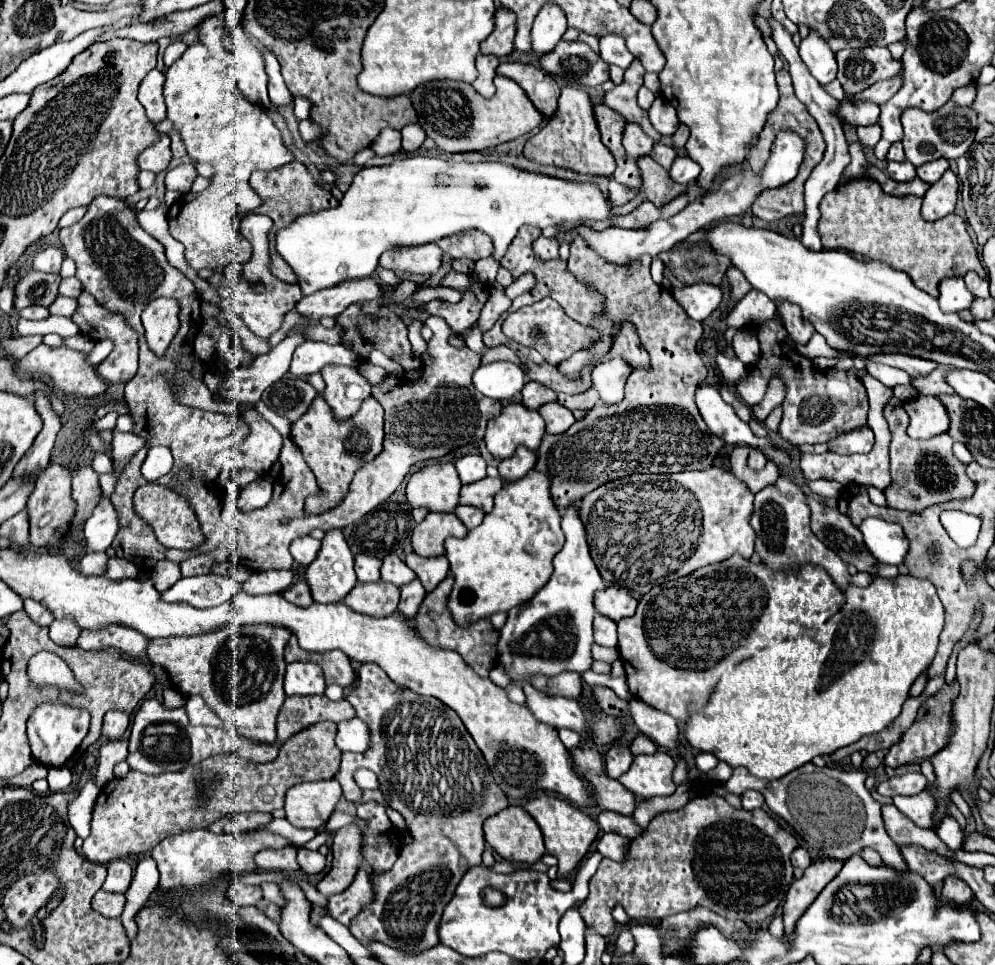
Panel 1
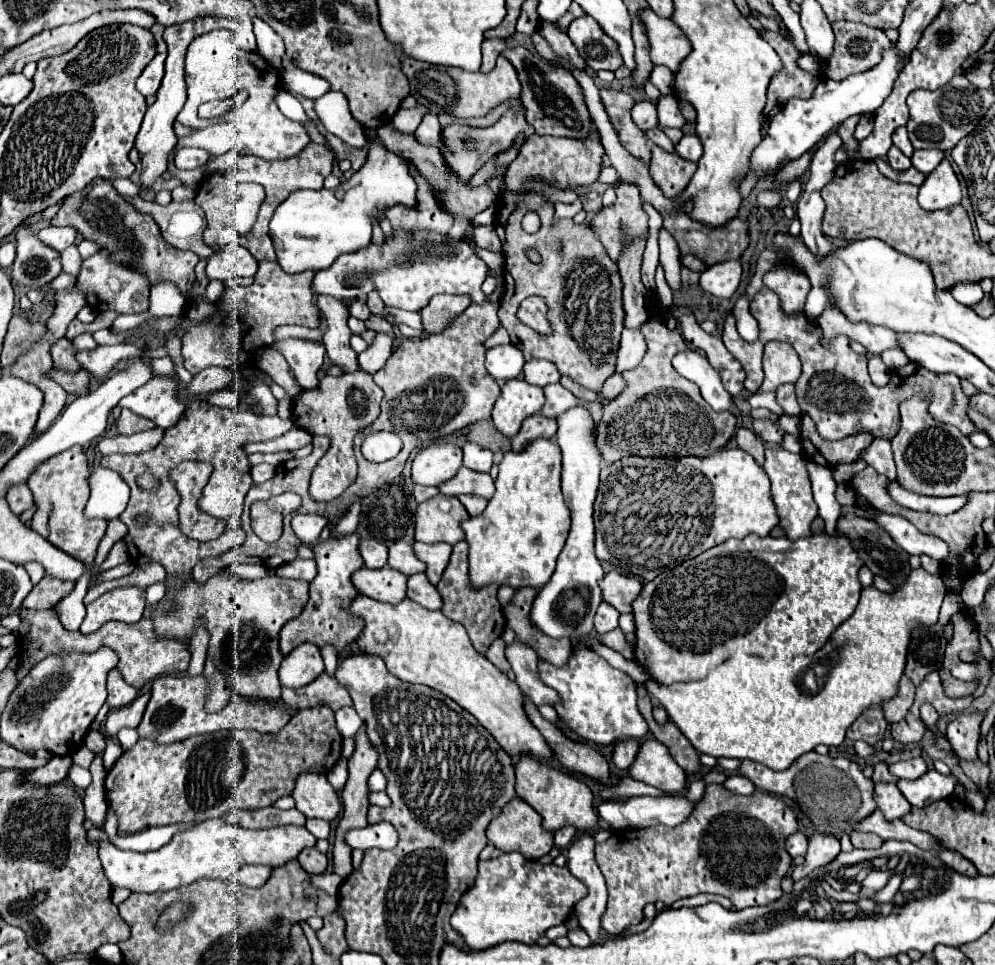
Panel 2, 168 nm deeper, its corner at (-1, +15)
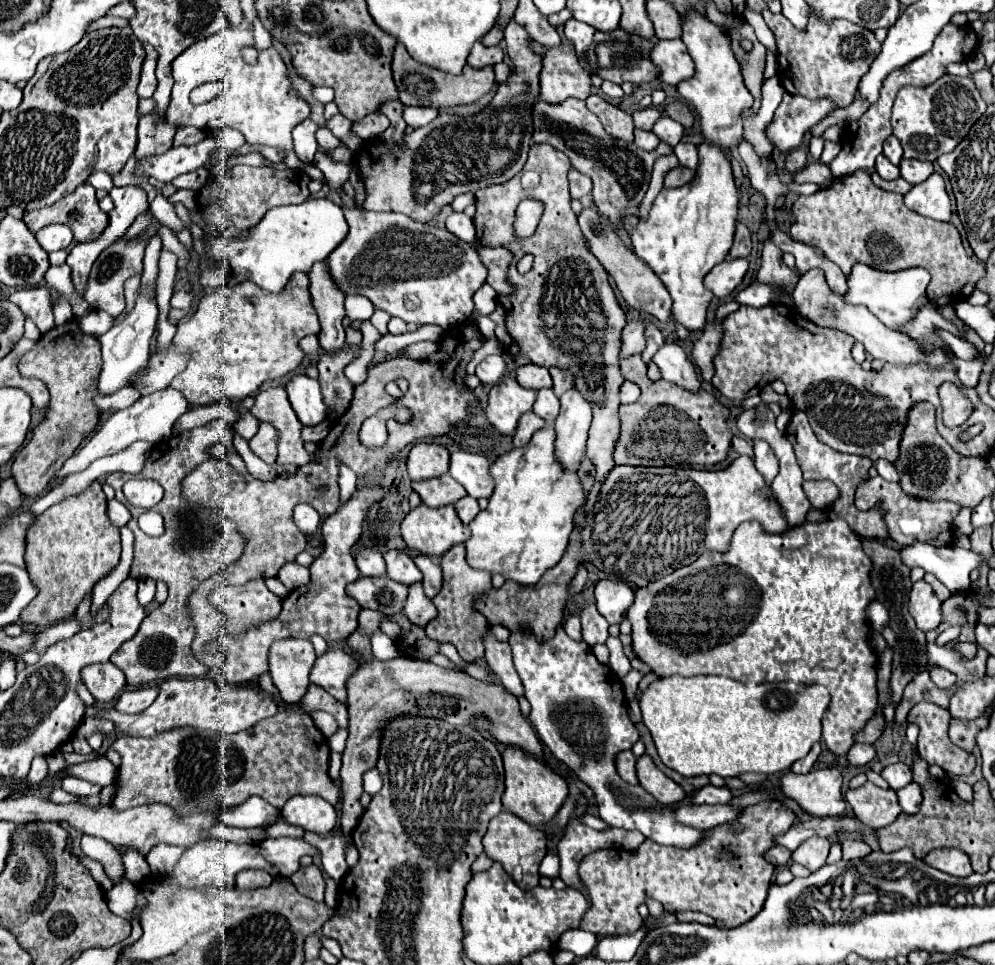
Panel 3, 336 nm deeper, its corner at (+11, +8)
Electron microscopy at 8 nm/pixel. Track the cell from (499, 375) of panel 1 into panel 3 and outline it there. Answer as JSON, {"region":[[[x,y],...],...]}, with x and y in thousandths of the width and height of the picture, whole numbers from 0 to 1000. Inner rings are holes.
{"region":[[[488,369],[480,379],[478,379],[478,390],[486,398],[498,398],[505,390],[509,388],[509,375],[505,369]]]}

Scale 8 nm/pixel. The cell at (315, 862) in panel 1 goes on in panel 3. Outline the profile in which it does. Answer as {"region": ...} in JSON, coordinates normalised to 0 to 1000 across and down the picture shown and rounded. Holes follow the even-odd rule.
{"region":[[[314,895],[314,897],[308,897],[308,899],[302,899],[299,904],[295,904],[291,908],[293,916],[297,918],[297,922],[318,935],[326,935],[326,910],[324,910],[324,904]]]}

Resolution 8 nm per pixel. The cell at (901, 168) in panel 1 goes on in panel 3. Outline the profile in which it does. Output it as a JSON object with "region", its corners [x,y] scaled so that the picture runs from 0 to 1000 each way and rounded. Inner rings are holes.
{"region":[[[886,160],[880,164],[880,178],[884,180],[884,184],[888,187],[901,187],[905,182],[903,172],[898,172],[894,166],[890,166]]]}

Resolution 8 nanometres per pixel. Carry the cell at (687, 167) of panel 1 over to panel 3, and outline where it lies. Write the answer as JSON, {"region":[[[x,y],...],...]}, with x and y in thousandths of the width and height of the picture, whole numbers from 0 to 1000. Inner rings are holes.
{"region":[[[683,147],[683,149],[677,153],[677,160],[681,162],[683,172],[689,172],[689,174],[699,174],[699,172],[702,172],[702,151],[699,151],[699,149]]]}

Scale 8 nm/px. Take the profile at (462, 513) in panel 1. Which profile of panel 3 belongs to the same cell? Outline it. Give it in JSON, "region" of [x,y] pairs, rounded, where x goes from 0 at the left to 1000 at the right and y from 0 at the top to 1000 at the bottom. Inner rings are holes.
{"region":[[[466,514],[466,516],[460,518],[456,524],[458,524],[458,531],[460,531],[460,535],[462,535],[462,539],[464,539],[466,543],[472,543],[472,541],[478,537],[478,533],[482,531],[480,518],[478,518],[478,516],[472,516],[472,514]]]}

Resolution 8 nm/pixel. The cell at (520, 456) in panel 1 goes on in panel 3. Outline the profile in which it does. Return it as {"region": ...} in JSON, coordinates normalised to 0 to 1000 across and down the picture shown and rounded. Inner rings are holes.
{"region":[[[529,427],[523,437],[521,437],[521,444],[519,444],[519,450],[517,450],[517,462],[523,464],[523,462],[529,462],[531,456],[535,454],[535,450],[543,444],[547,444],[547,435],[543,431],[539,431],[537,427]]]}

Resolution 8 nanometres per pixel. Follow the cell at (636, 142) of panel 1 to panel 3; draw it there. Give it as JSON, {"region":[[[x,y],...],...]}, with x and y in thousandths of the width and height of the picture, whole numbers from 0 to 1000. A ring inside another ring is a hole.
{"region":[[[647,112],[647,114],[639,114],[637,116],[637,131],[645,133],[645,135],[655,135],[655,128],[665,120],[665,116],[661,112]]]}

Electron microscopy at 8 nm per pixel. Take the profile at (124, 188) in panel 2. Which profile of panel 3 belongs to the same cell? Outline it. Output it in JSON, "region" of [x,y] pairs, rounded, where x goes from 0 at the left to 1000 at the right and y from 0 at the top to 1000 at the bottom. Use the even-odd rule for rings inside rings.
{"region":[[[94,178],[94,180],[88,184],[88,191],[94,193],[96,197],[107,197],[107,199],[111,199],[111,197],[113,197],[113,182],[107,180],[107,178]]]}

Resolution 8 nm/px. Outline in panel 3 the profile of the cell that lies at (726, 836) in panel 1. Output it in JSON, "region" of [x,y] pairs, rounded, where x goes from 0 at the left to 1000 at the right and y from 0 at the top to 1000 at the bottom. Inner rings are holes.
{"region":[[[764,831],[748,837],[744,850],[738,852],[738,856],[740,854],[748,856],[746,862],[738,862],[736,856],[728,854],[724,858],[714,860],[712,870],[708,870],[706,875],[693,881],[663,877],[655,870],[647,870],[647,875],[639,883],[629,883],[625,879],[609,879],[587,887],[581,897],[581,908],[591,922],[595,943],[587,949],[585,962],[601,970],[635,968],[643,962],[643,947],[639,941],[645,935],[649,935],[649,931],[657,931],[665,935],[667,945],[671,947],[679,947],[685,943],[702,943],[716,949],[720,955],[726,955],[730,962],[740,962],[744,958],[750,958],[766,943],[774,920],[774,910],[778,906],[778,897],[770,893],[766,885],[778,877],[778,866],[788,864],[796,856],[796,852],[798,852],[798,841],[792,835],[784,831]]]}

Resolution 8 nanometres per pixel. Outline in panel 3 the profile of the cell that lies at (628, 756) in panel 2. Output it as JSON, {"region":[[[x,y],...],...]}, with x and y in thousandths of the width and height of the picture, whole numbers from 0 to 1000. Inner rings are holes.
{"region":[[[629,777],[629,779],[623,779],[621,785],[619,785],[619,796],[621,796],[621,802],[631,810],[631,812],[641,812],[641,806],[639,806],[639,783]]]}

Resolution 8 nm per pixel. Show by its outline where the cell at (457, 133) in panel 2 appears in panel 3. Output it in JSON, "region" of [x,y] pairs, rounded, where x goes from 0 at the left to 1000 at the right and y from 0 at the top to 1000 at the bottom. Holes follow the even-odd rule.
{"region":[[[519,21],[509,27],[507,41],[511,54],[515,54],[515,79],[507,87],[501,87],[494,106],[484,114],[484,118],[454,120],[444,116],[432,128],[418,133],[414,139],[408,139],[404,151],[388,151],[382,145],[368,145],[362,151],[362,158],[356,160],[356,170],[370,199],[366,207],[368,218],[404,220],[420,230],[430,230],[436,222],[440,222],[444,213],[452,211],[460,201],[478,199],[480,195],[488,195],[494,191],[507,191],[527,174],[535,147],[535,110],[541,99],[541,77],[545,73],[545,58],[535,52],[531,33],[523,29]]]}

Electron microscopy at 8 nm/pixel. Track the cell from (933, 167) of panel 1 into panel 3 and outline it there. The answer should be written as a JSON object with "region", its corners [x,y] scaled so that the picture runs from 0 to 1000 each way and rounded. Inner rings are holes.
{"region":[[[907,166],[905,168],[905,180],[917,193],[933,187],[937,178],[939,178],[939,172],[935,168],[925,168],[925,166]]]}

